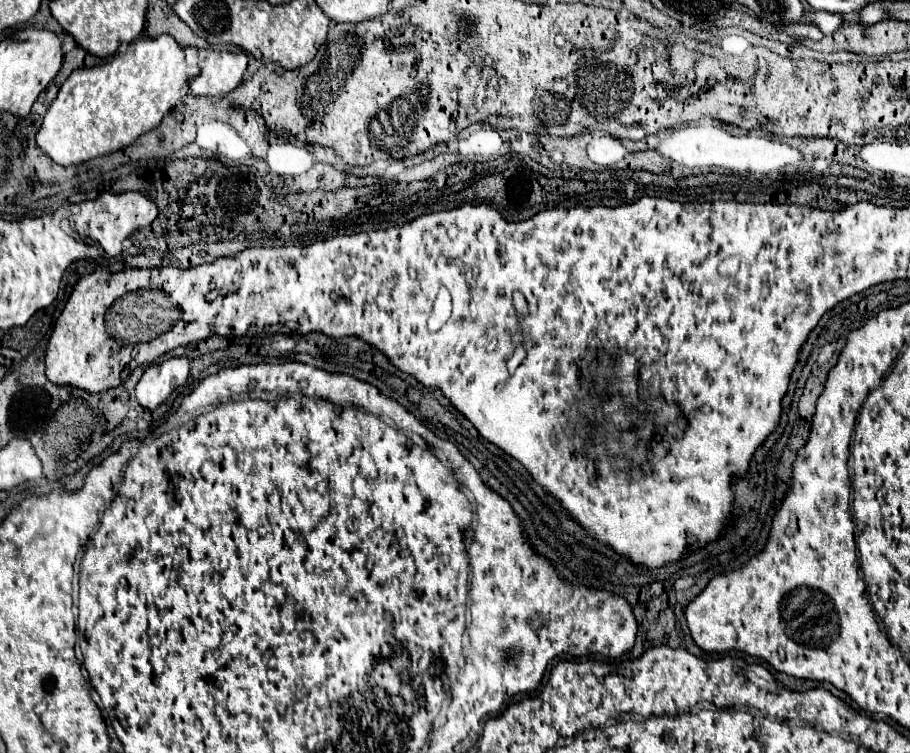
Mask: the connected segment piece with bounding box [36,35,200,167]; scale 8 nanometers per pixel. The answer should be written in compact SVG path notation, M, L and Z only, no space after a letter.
M160 35L154 39L140 37L112 61L90 69L76 69L66 79L42 121L36 143L54 163L62 167L78 165L88 159L118 151L120 147L128 147L136 137L154 129L162 121L162 117L176 105L176 101L188 93L188 79L192 75L198 75L198 71L200 67L186 59L186 49L180 47L170 35Z

